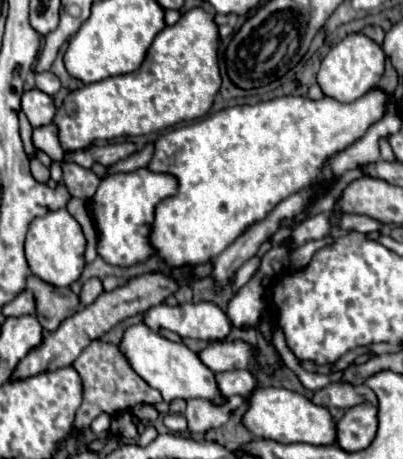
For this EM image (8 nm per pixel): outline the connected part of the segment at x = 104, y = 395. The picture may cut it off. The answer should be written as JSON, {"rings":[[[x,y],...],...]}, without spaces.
{"rings":[[[93,340],[93,344],[89,344],[81,356],[73,362],[73,368],[79,372],[81,382],[83,382],[83,402],[75,414],[75,422],[71,430],[81,430],[81,428],[89,428],[89,424],[101,414],[107,412],[109,416],[117,414],[117,412],[125,412],[137,404],[155,404],[161,402],[161,392],[157,392],[155,388],[151,388],[143,378],[139,378],[131,366],[127,364],[125,356],[121,354],[121,350],[113,344],[101,342],[101,340]]]}

